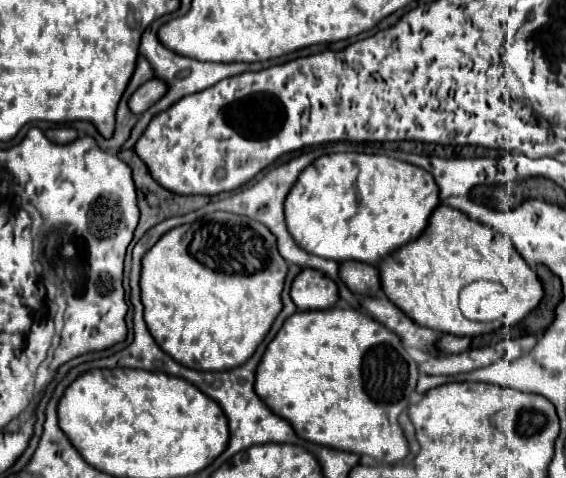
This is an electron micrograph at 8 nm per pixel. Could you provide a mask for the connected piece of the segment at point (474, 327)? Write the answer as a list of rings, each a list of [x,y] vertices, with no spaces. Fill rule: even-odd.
[[[444,204],[434,210],[428,228],[418,240],[412,240],[380,262],[380,276],[384,294],[416,324],[454,336],[478,336],[501,326],[512,327],[532,312],[544,296],[536,272],[530,270],[508,236],[502,236],[500,232],[468,218],[464,212]],[[476,280],[500,282],[506,288],[510,308],[504,314],[504,321],[499,319],[491,322],[491,326],[484,326],[482,322],[462,316],[458,308],[458,292]]]

